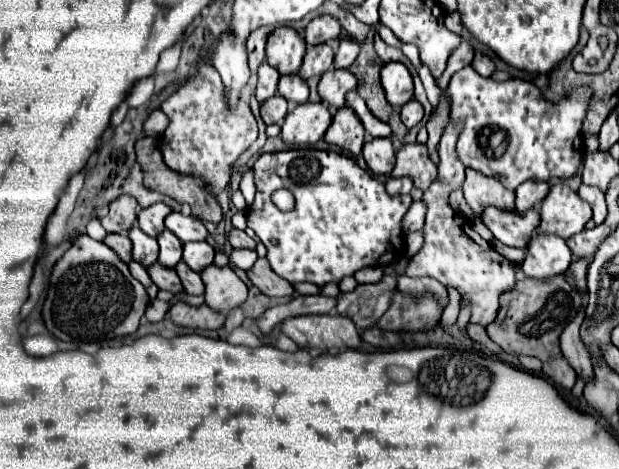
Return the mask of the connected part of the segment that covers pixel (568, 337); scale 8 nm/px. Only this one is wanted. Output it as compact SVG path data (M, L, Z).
M580 311L576 315L576 319L564 329L564 333L560 335L560 347L562 347L564 359L570 363L570 367L578 373L578 377L582 377L584 383L588 383L588 381L592 381L592 363L590 363L590 355L580 339L580 335L578 335L582 319L584 319L584 311Z

